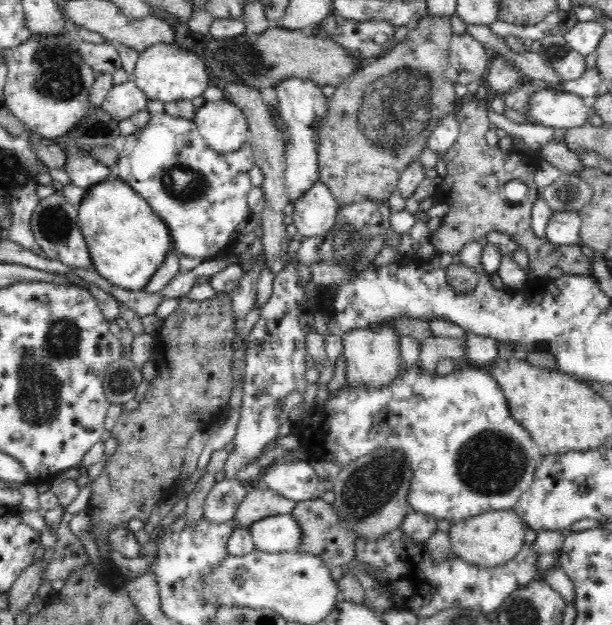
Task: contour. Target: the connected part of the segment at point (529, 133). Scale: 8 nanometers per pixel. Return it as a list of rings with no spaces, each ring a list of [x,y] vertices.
[[[492,108],[487,111],[487,116],[492,128],[502,128],[509,135],[521,138],[529,148],[535,151],[555,138],[555,127],[552,126],[515,123],[507,119],[507,116],[493,111]]]

